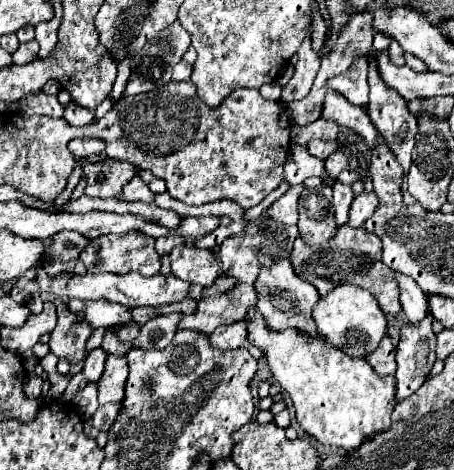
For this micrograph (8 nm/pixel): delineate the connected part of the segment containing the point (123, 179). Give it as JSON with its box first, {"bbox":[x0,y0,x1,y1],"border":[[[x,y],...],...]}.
{"bbox":[84,159,138,197],"border":[[[106,159],[102,163],[84,163],[84,173],[88,179],[86,195],[90,197],[118,197],[122,187],[138,171],[136,165],[118,159]]]}

